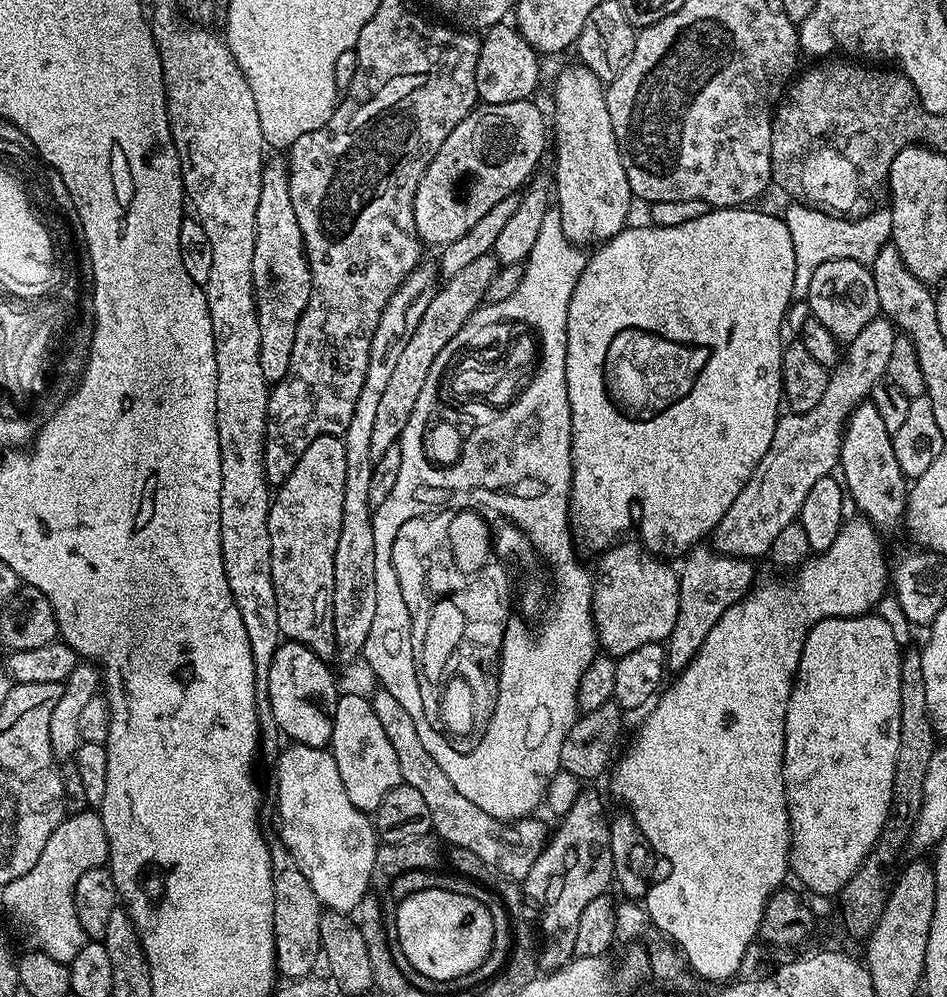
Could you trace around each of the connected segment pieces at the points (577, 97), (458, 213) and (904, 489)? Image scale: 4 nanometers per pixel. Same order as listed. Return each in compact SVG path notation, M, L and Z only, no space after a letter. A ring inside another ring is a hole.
M573 62L556 76L556 85L552 88L552 108L556 111L554 204L560 214L562 230L571 244L599 246L626 227L629 223L628 211L634 203L630 178L626 178L626 166L622 166L622 154L618 154L618 138L614 138L614 122L610 122L610 110L606 106L605 81L599 80L584 64Z
M531 99L497 104L480 102L469 116L462 118L462 122L450 130L450 138L442 142L438 154L434 154L430 166L426 166L414 194L416 235L425 245L443 246L458 242L458 238L462 238L462 234L466 234L466 230L478 222L478 218L490 214L491 207L496 206L502 198L519 193L533 179L537 171L535 168L544 156L544 143L547 140L549 143L550 136L544 133L544 116L539 106L532 103Z
M863 402L849 414L841 443L839 471L844 471L842 483L847 495L860 507L859 515L877 529L901 527L908 506L909 481L894 458L892 433L886 430L878 410L870 402Z

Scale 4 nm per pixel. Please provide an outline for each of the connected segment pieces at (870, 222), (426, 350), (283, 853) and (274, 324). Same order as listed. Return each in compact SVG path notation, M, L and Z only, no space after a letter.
M789 203L789 208L782 212L784 225L790 230L794 242L794 290L793 297L807 297L811 275L820 263L832 259L853 259L854 262L871 266L878 258L878 250L892 239L892 213L887 207L873 207L867 216L845 218L834 216L831 212L820 212L807 204Z
M495 255L474 258L474 262L469 262L463 270L458 270L458 274L447 277L437 287L434 298L430 298L430 306L426 306L422 313L422 322L418 322L414 335L410 337L410 342L406 342L398 362L394 362L390 383L382 393L378 415L374 417L374 431L370 437L370 458L373 462L380 459L390 446L398 443L402 430L406 430L406 422L410 422L410 414L418 402L418 393L422 391L422 385L426 383L426 378L433 375L438 358L448 352L461 330L475 317L477 308L485 303L484 295L497 267Z
M276 842L270 847L272 877L274 878L274 946L276 970L285 981L300 980L313 975L312 968L322 956L320 946L320 917L322 905L318 894L310 886L306 874L283 844Z
M269 159L264 165L262 190L258 194L258 218L254 234L254 266L252 267L252 293L256 299L256 317L258 318L258 366L270 382L275 382L290 370L290 354L294 354L294 334L298 334L298 322L302 310L310 298L312 279L310 266L304 253L302 230L298 230L298 217L294 214L294 202L290 202L290 182L288 181L288 161Z

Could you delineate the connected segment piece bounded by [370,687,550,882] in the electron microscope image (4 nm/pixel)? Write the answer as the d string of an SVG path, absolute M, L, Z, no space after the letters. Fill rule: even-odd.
M377 687L375 691L376 693L371 693L370 696L374 706L374 714L378 714L378 723L381 724L386 738L390 738L390 742L394 745L394 754L398 757L400 779L403 783L414 786L414 790L418 790L418 794L422 794L426 807L430 810L432 832L441 841L444 839L445 845L470 850L470 854L478 854L478 858L482 858L482 862L487 862L490 866L494 866L494 870L506 874L511 880L523 881L525 874L530 870L530 866L534 866L538 854L544 849L550 835L549 829L544 829L543 822L536 820L537 818L496 820L490 814L486 814L486 810L480 809L479 806L474 806L474 802L470 802L470 798L464 797L463 794L458 794L458 790L452 785L450 778L446 778L446 770L442 770L442 766L438 766L436 757L428 749L426 740L418 738L418 730L414 726L414 718L410 718L410 713L398 703L398 698L394 698L394 694L390 694L390 690L385 688Z

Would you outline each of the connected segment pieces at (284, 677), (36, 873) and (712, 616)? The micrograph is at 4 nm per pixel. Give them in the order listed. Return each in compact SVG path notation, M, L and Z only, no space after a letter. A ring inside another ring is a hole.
M284 640L280 643L274 654L274 662L270 662L270 706L274 710L274 722L278 722L281 733L291 743L315 748L328 748L332 743L332 719L338 689L328 664L329 661L325 657L314 654L314 650L293 640Z
M76 810L65 815L54 834L50 834L50 842L46 842L42 854L38 854L38 862L34 862L22 878L3 885L4 912L15 935L20 935L31 951L50 954L50 958L58 962L71 964L74 954L78 954L86 942L82 922L78 922L74 910L74 886L78 886L78 878L82 878L86 870L103 868L107 863L106 830L99 811Z
M697 546L688 549L683 557L684 569L679 569L680 601L678 602L678 618L674 622L674 630L666 641L666 668L669 673L678 674L698 654L702 642L706 642L706 634L744 595L754 587L757 579L751 559L728 556L717 552L712 546ZM724 568L736 568L736 584L715 584L716 576L724 572Z

